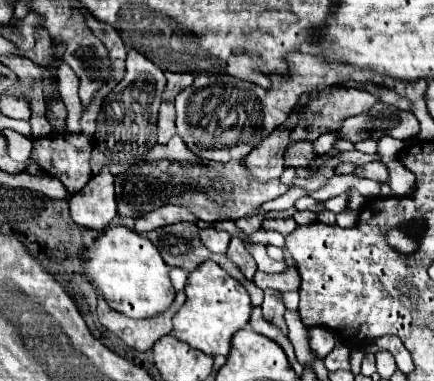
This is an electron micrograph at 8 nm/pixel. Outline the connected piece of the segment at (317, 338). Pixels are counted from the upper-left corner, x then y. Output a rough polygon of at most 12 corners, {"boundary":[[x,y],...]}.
{"boundary":[[314,327],[310,347],[316,355],[328,355],[338,335],[332,329]]}

